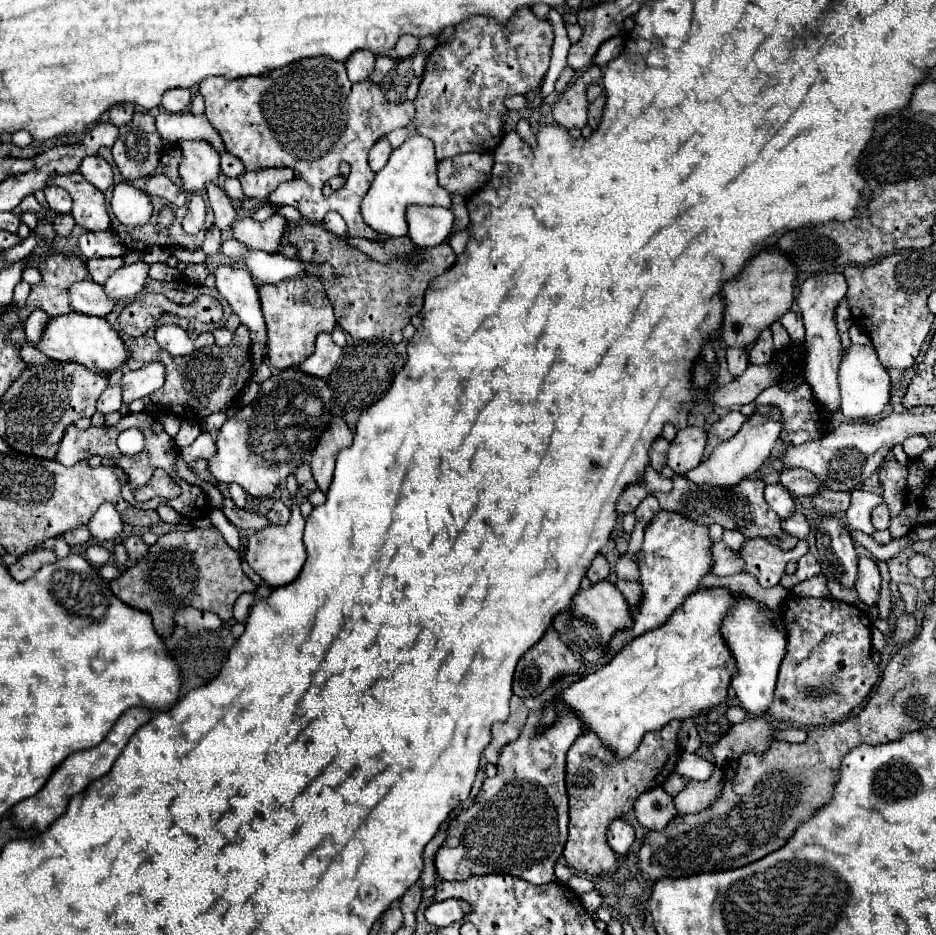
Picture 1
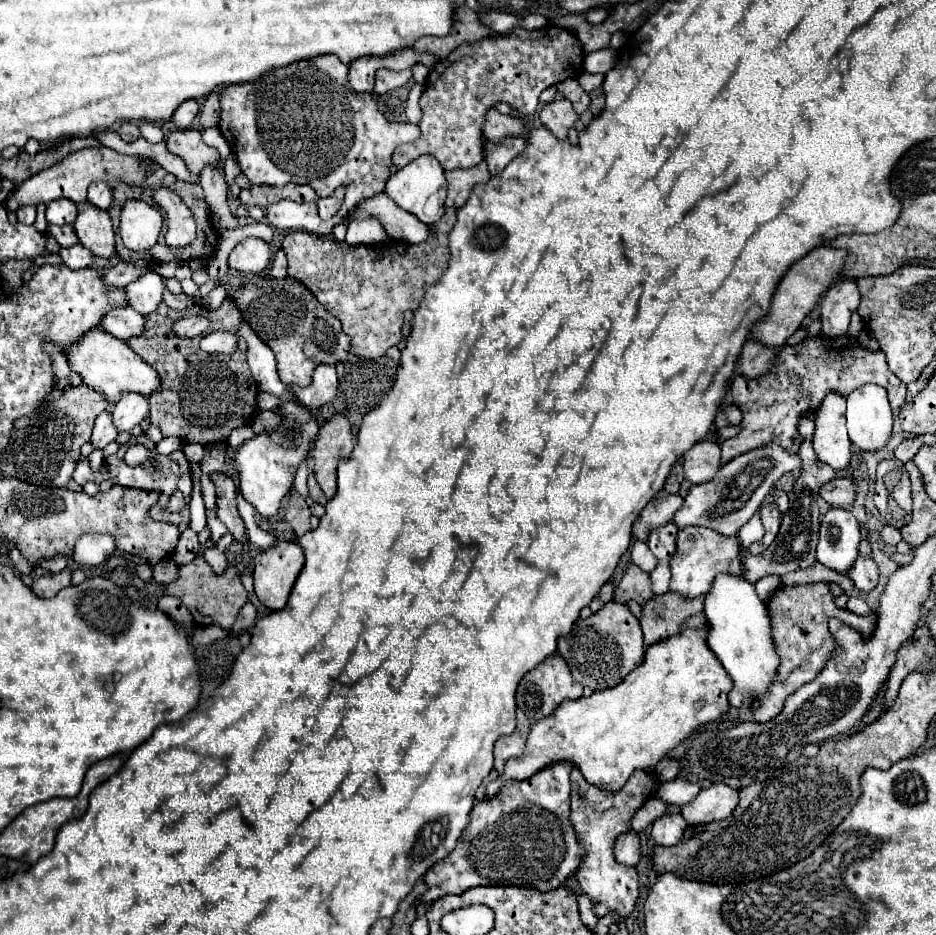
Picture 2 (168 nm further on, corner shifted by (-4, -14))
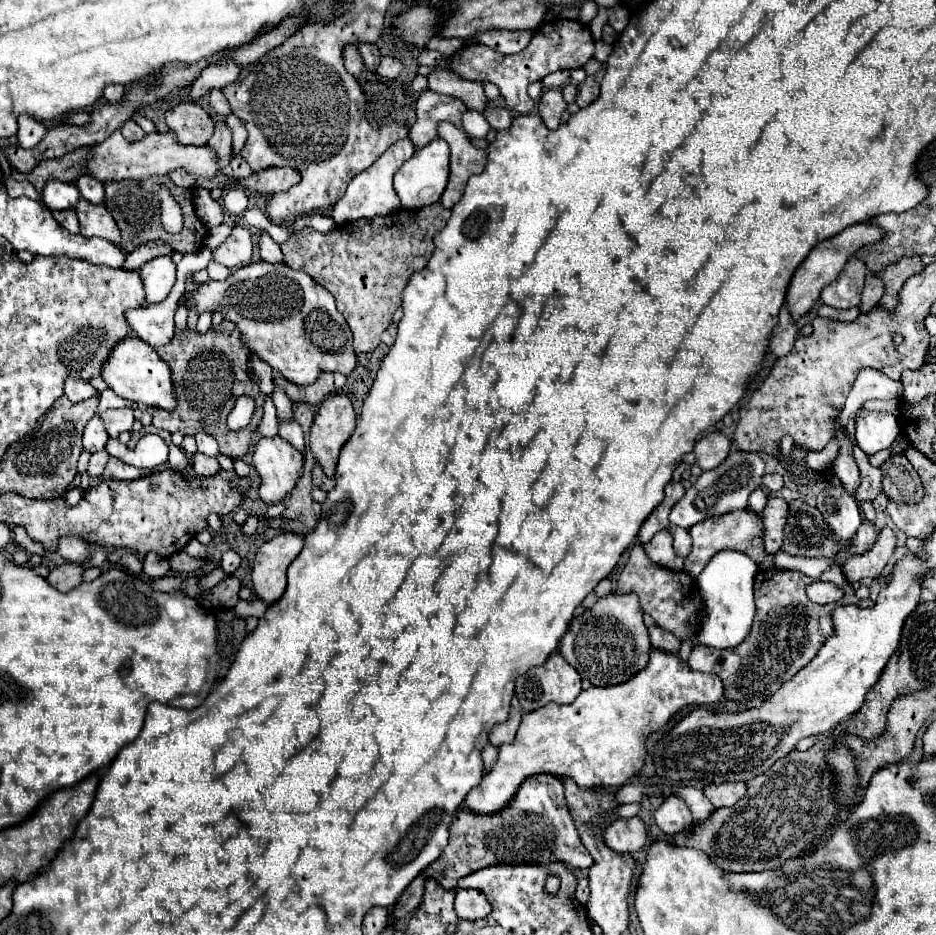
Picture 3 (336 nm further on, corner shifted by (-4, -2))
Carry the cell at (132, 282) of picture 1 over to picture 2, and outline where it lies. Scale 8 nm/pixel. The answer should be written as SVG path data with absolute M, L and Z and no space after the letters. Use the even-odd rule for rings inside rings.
M150 270L126 286L126 296L128 296L130 306L136 312L140 312L142 316L148 316L162 302L164 288L166 288L164 278L160 274L156 274L154 270Z

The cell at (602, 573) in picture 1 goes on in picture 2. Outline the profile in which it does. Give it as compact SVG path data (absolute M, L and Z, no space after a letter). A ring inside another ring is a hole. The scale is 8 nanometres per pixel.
M606 582L604 586L602 586L602 590L598 592L598 596L592 600L592 604L590 604L590 610L592 612L596 612L602 604L606 604L606 602L610 602L614 597L614 588L612 588L612 584L610 582Z

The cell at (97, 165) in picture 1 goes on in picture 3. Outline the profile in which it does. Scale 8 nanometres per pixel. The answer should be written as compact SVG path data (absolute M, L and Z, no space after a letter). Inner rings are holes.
M84 174L84 176L78 178L76 186L78 186L78 190L80 190L80 196L86 198L88 202L100 204L100 202L104 200L104 184L102 184L100 180Z

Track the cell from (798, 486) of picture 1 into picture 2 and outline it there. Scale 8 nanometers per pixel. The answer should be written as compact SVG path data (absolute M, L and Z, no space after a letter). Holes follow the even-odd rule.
M834 478L820 488L820 496L830 506L840 506L840 508L848 508L856 500L856 494L858 494L858 484L854 478Z

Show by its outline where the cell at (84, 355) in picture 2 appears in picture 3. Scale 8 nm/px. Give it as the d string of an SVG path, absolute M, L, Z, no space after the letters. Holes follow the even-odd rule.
M126 336L110 350L106 362L102 364L100 376L108 384L108 388L112 388L118 396L122 396L126 400L164 408L164 410L172 410L176 406L170 366L156 354L156 350L152 346L148 346L144 340L140 340L136 336Z

